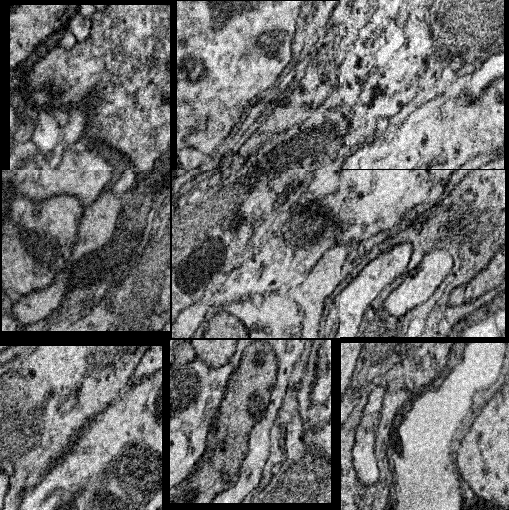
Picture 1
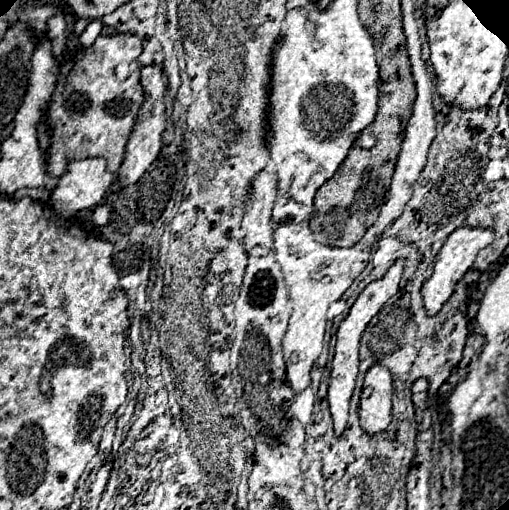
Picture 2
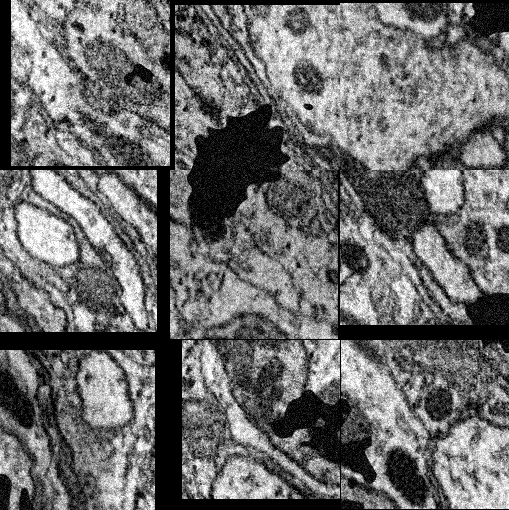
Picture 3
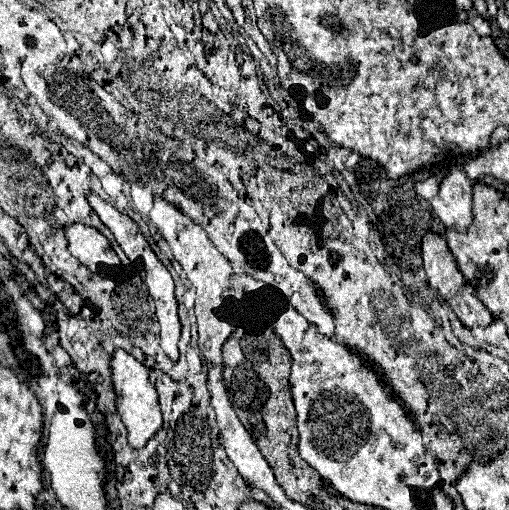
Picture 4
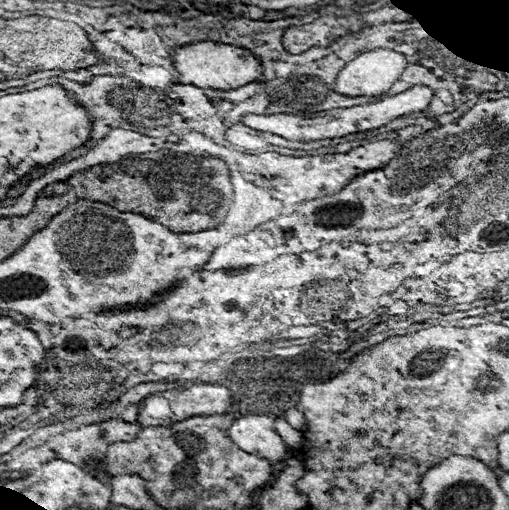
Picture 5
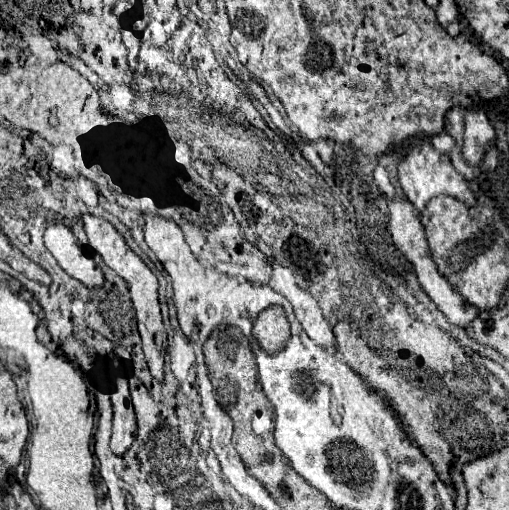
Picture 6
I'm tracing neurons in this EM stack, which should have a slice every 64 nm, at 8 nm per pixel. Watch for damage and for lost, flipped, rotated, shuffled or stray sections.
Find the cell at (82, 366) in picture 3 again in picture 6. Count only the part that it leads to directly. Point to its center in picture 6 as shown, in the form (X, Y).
(125, 424)

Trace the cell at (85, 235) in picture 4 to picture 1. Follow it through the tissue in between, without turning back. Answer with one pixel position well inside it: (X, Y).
(419, 285)

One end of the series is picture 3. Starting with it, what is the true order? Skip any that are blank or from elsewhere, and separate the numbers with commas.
3, 5, 4, 2, 6, 1

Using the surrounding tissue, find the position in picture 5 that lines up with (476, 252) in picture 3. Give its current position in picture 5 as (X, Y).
(184, 439)

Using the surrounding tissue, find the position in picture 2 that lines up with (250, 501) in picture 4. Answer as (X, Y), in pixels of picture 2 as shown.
(443, 120)

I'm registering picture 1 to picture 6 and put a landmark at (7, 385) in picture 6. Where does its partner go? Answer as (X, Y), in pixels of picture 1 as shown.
(486, 418)

